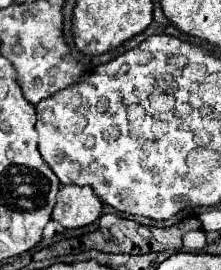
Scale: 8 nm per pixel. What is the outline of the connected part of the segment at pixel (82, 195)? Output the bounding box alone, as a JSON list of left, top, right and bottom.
[52,186,102,228]

